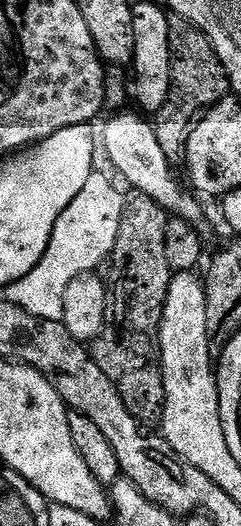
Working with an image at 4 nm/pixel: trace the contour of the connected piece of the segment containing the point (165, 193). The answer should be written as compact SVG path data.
M125 111L113 114L106 122L105 129L102 132L100 129L99 144L103 149L103 156L105 152L106 158L113 163L114 170L130 184L128 187L132 191L147 194L147 198L163 206L163 210L169 213L170 217L186 220L194 226L200 225L202 201L192 191L184 192L181 189L181 184L173 173L174 165L167 158L167 154L163 154L163 146L159 146L156 127L150 121L148 124L144 115L136 111Z

